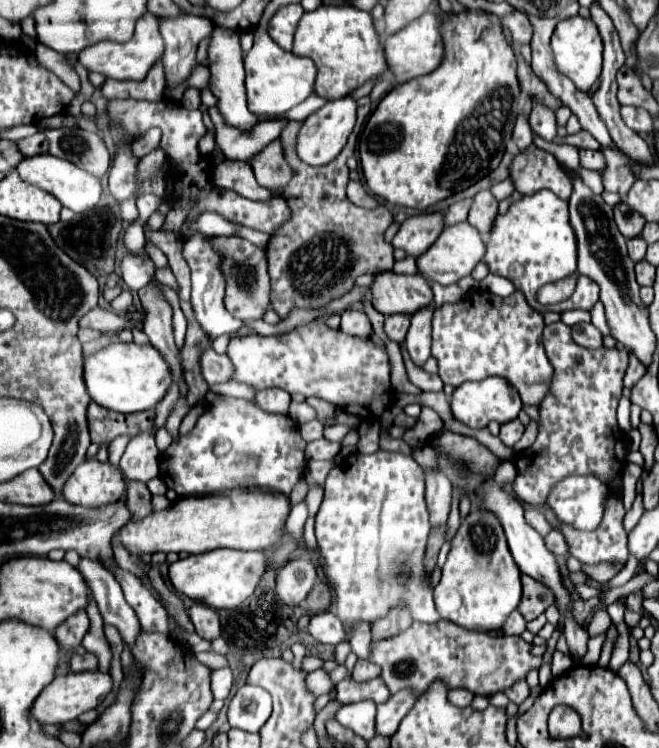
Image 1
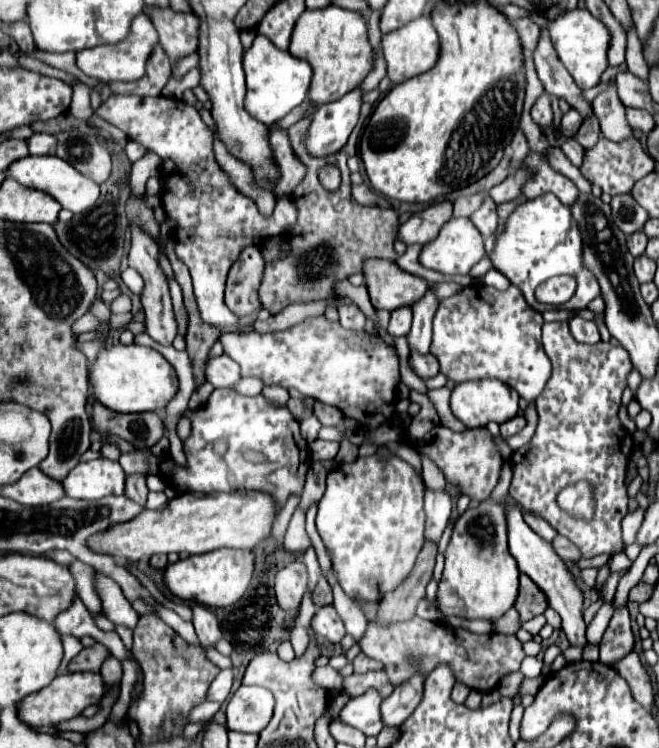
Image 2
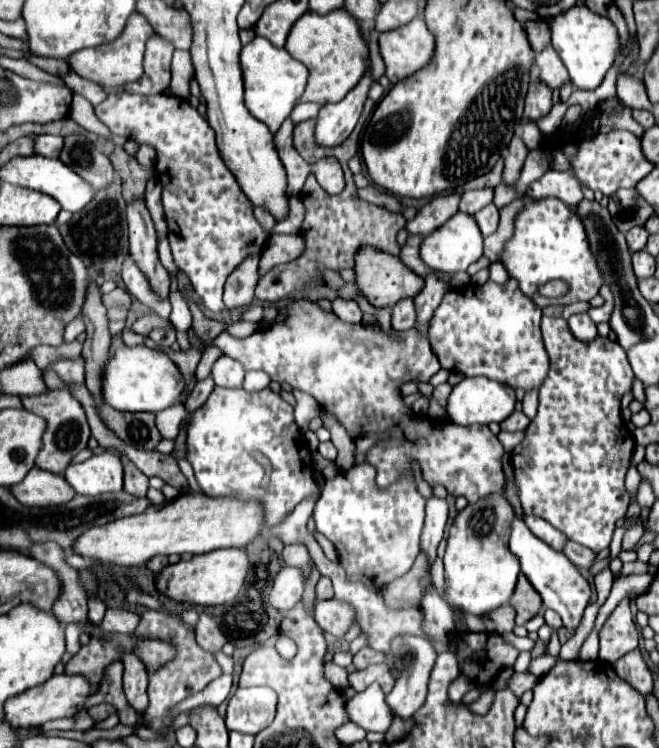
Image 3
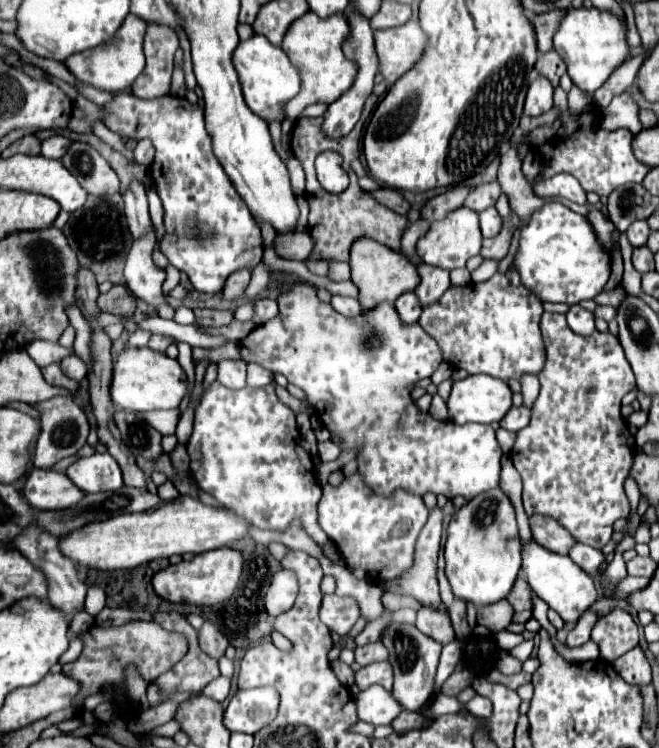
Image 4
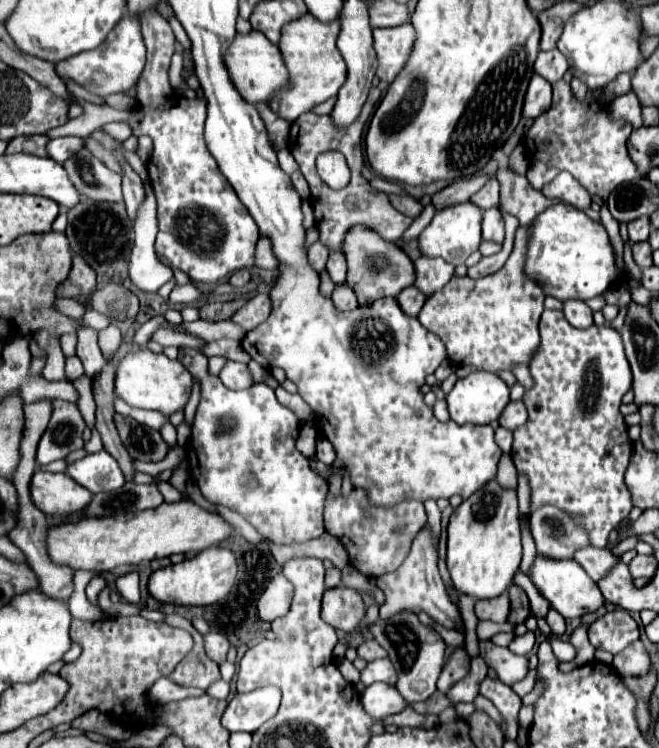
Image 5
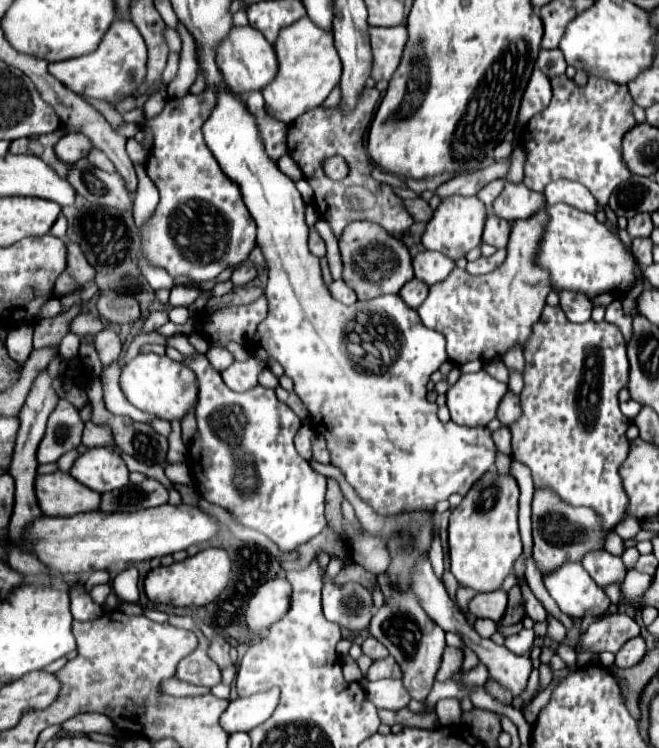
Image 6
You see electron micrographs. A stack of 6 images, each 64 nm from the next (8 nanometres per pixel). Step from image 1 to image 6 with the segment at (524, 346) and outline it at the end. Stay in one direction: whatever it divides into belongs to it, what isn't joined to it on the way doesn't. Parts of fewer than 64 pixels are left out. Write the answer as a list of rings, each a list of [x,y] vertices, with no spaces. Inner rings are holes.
[[[544,210],[528,220],[516,220],[510,232],[508,256],[498,270],[472,276],[466,270],[454,268],[444,282],[430,286],[430,294],[418,308],[418,316],[426,328],[438,330],[446,338],[450,362],[464,364],[474,358],[482,362],[500,360],[508,350],[526,346],[550,292],[548,272],[534,264],[544,224]]]

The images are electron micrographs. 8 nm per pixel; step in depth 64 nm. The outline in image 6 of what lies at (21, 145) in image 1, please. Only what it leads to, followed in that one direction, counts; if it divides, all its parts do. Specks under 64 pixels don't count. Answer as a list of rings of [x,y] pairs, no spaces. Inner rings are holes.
[[[66,134],[62,136],[56,146],[54,146],[54,154],[62,160],[62,162],[76,162],[82,156],[88,154],[88,150],[92,148],[92,142],[84,136],[84,134]]]

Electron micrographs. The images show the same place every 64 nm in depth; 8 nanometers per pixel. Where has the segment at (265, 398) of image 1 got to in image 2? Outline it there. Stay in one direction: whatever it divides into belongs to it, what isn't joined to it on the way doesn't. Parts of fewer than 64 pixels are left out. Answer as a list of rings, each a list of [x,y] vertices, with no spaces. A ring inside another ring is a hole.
[[[264,386],[262,390],[262,396],[268,400],[268,404],[272,406],[286,406],[290,394],[286,388],[280,388],[280,386]]]

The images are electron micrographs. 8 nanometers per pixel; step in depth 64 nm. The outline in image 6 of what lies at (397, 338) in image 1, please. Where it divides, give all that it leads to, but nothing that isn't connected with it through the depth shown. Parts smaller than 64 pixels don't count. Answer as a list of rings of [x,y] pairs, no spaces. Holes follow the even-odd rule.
[[[410,280],[410,282],[406,282],[404,284],[404,288],[400,290],[400,298],[406,302],[406,306],[408,308],[412,308],[412,310],[418,310],[420,308],[420,304],[426,300],[426,296],[428,296],[428,286],[424,284],[424,282],[420,282],[420,280]]]

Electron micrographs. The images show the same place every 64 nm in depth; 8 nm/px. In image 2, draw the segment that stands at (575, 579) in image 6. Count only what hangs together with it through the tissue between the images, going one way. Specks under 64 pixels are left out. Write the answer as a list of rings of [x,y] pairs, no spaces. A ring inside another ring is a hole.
[[[506,502],[504,506],[506,506],[506,524],[508,524],[510,554],[518,562],[520,572],[524,572],[526,576],[530,576],[540,586],[540,590],[548,596],[550,608],[554,608],[560,614],[560,618],[562,618],[562,630],[564,630],[570,646],[584,648],[588,640],[586,640],[586,624],[582,620],[582,590],[580,590],[578,582],[574,580],[574,576],[570,574],[570,570],[566,568],[566,564],[560,560],[560,556],[552,550],[550,542],[546,542],[544,538],[540,538],[524,522],[520,506],[514,504],[514,502]]]

